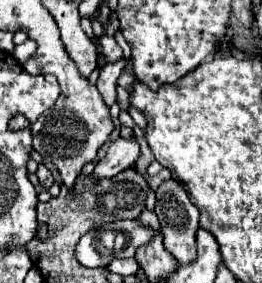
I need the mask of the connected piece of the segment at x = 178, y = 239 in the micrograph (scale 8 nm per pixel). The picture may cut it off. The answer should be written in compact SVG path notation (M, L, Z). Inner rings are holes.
M175 179L163 181L157 191L155 215L163 227L165 247L179 263L195 259L195 233L199 229L199 211L189 201L187 191Z

